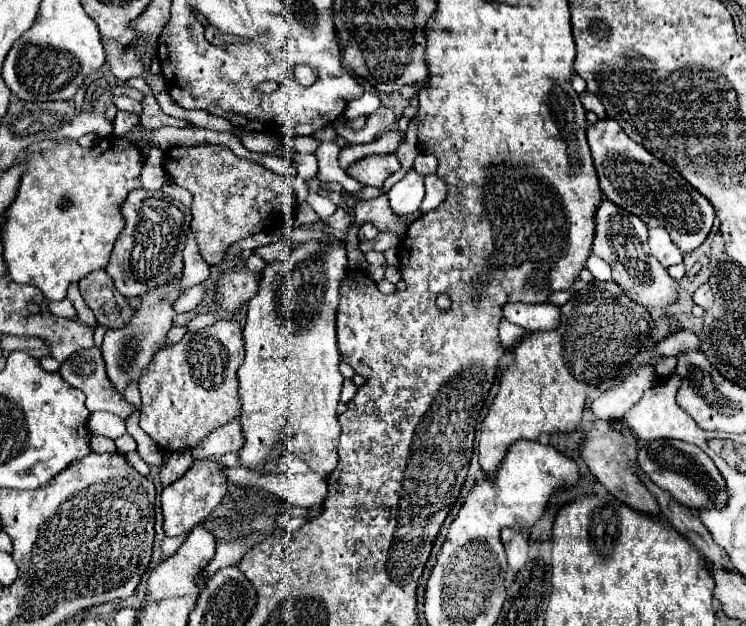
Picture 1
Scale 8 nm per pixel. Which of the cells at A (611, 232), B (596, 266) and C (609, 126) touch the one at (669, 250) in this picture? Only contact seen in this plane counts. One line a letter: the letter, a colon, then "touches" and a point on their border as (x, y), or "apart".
A: touches (651, 252)
B: apart
C: touches (669, 235)

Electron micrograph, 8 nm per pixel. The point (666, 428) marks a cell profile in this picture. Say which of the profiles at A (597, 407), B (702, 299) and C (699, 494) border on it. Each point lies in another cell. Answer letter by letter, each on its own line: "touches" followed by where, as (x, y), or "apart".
A: touches (639, 400)
B: apart
C: touches (680, 440)

